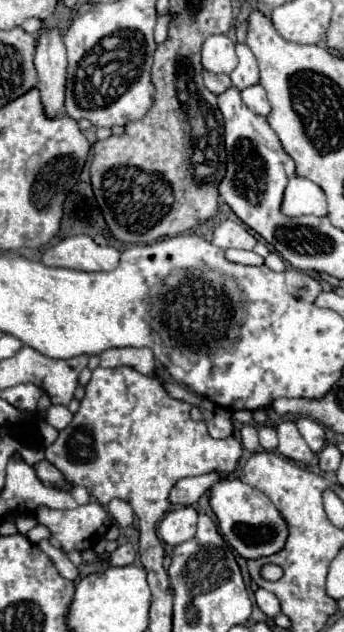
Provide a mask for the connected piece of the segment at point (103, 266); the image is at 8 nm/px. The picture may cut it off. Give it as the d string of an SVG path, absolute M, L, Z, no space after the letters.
M71 236L51 246L43 254L45 266L61 266L83 272L113 270L119 264L119 250L113 246L97 246L91 236Z

